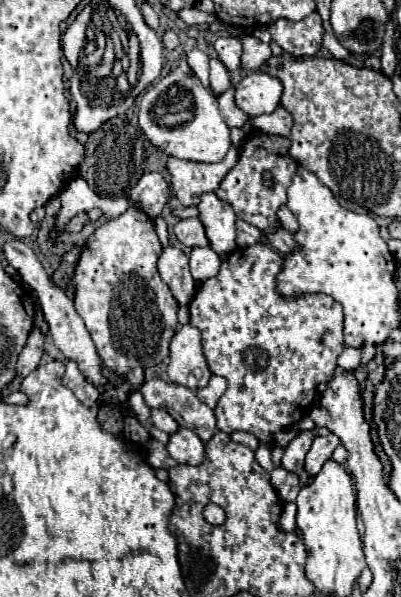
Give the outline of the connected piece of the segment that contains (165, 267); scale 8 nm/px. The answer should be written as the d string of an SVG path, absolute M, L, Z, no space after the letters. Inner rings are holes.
M176 246L164 248L162 256L158 258L158 272L160 272L160 278L172 290L178 304L188 306L196 292L196 282L188 268L188 256Z

